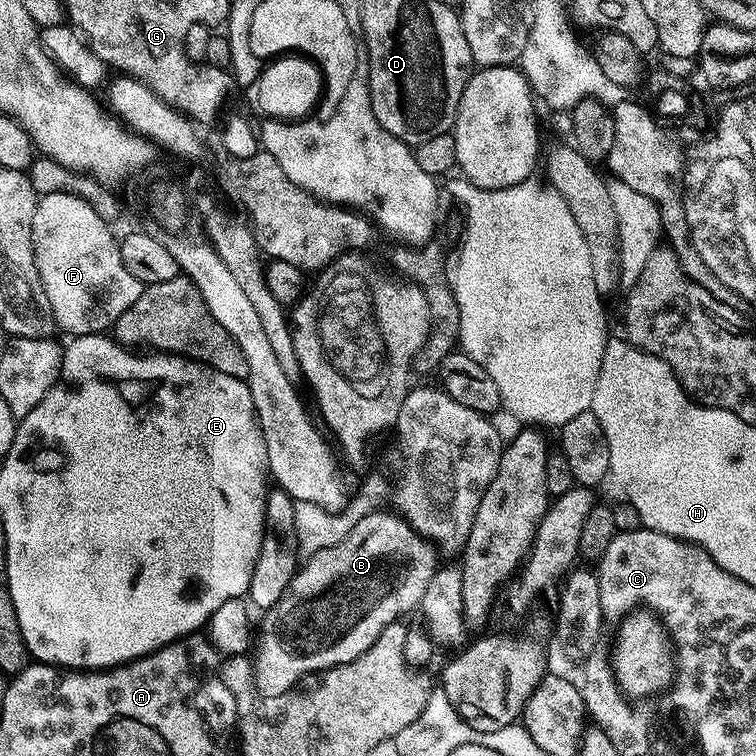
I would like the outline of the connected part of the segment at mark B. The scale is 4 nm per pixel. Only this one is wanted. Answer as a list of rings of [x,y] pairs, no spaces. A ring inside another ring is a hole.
[[[381,510],[362,518],[338,546],[326,546],[326,550],[318,550],[318,554],[307,557],[299,565],[290,586],[286,586],[282,598],[263,613],[261,624],[259,621],[258,647],[254,655],[257,693],[264,698],[283,697],[305,676],[354,662],[358,654],[370,650],[386,626],[397,623],[407,612],[415,613],[419,609],[426,586],[430,586],[430,578],[434,578],[438,567],[436,550],[438,552],[437,545],[403,516],[392,510]]]

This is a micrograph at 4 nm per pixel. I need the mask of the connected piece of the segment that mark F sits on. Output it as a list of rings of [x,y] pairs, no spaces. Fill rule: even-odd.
[[[40,196],[36,211],[34,258],[57,325],[72,338],[107,333],[145,290],[145,285],[126,270],[117,237],[112,237],[113,229],[76,196]],[[48,211],[60,212],[60,216],[44,216]]]

